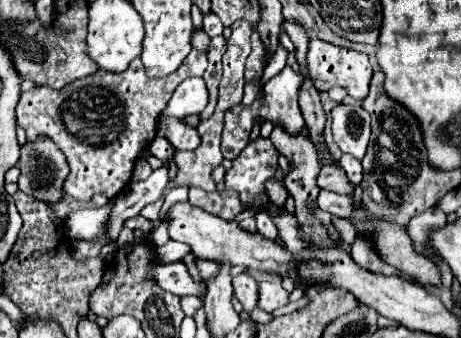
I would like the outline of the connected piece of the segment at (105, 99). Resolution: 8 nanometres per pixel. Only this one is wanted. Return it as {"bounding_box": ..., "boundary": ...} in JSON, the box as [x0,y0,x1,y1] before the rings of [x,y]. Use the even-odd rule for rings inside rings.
{"bounding_box":[17,49,205,201],"boundary":[[[193,49],[181,67],[165,79],[149,79],[137,57],[123,73],[97,69],[93,75],[69,83],[61,91],[37,85],[31,91],[21,93],[17,103],[17,123],[25,127],[27,139],[37,139],[37,135],[43,133],[65,153],[71,167],[65,181],[67,195],[77,201],[89,201],[95,193],[113,199],[131,179],[131,169],[139,153],[153,141],[159,111],[167,107],[175,87],[187,77],[203,75],[205,69],[205,51]]]}

